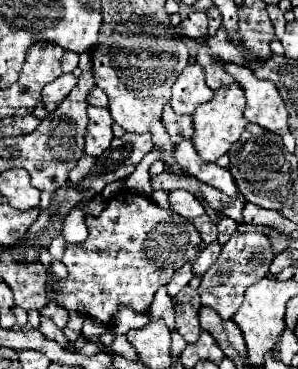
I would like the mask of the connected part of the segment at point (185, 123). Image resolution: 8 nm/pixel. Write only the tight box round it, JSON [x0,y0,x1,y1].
[163,104,193,144]

